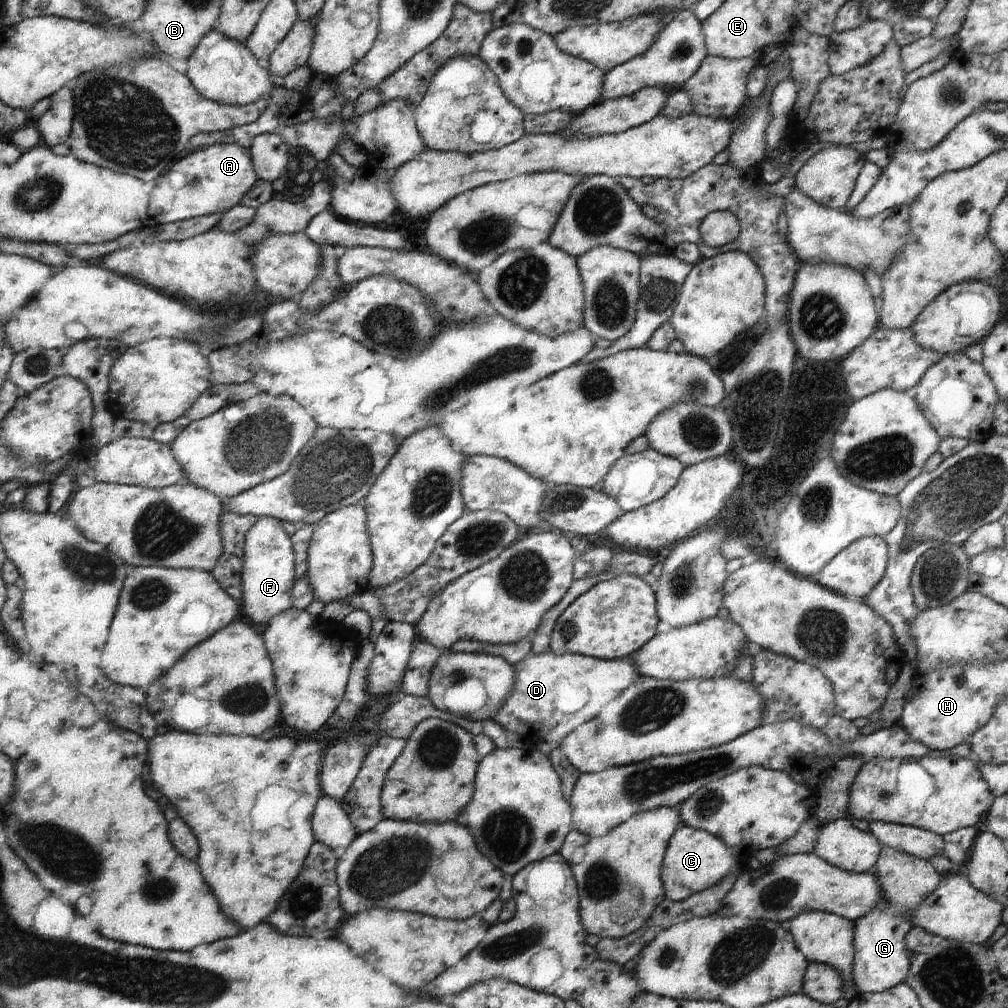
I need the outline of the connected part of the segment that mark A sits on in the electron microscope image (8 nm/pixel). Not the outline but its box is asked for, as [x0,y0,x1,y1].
[144,144,258,228]

